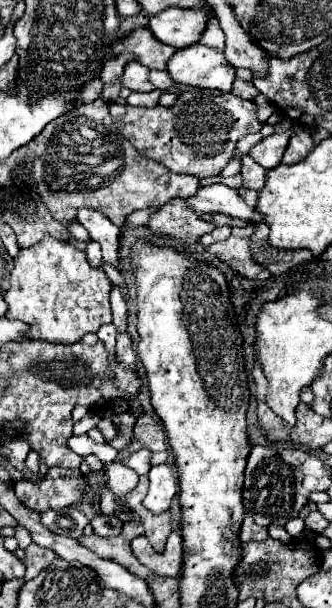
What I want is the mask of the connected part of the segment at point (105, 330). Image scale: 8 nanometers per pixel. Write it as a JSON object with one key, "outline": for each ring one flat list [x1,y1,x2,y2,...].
{"outline":[[113,323,103,325,103,327,97,331,97,337,99,337,99,339,105,343,105,349,107,349,107,351,109,351,109,355,111,355,113,347,115,347,115,337,117,337,117,331,115,331]]}

